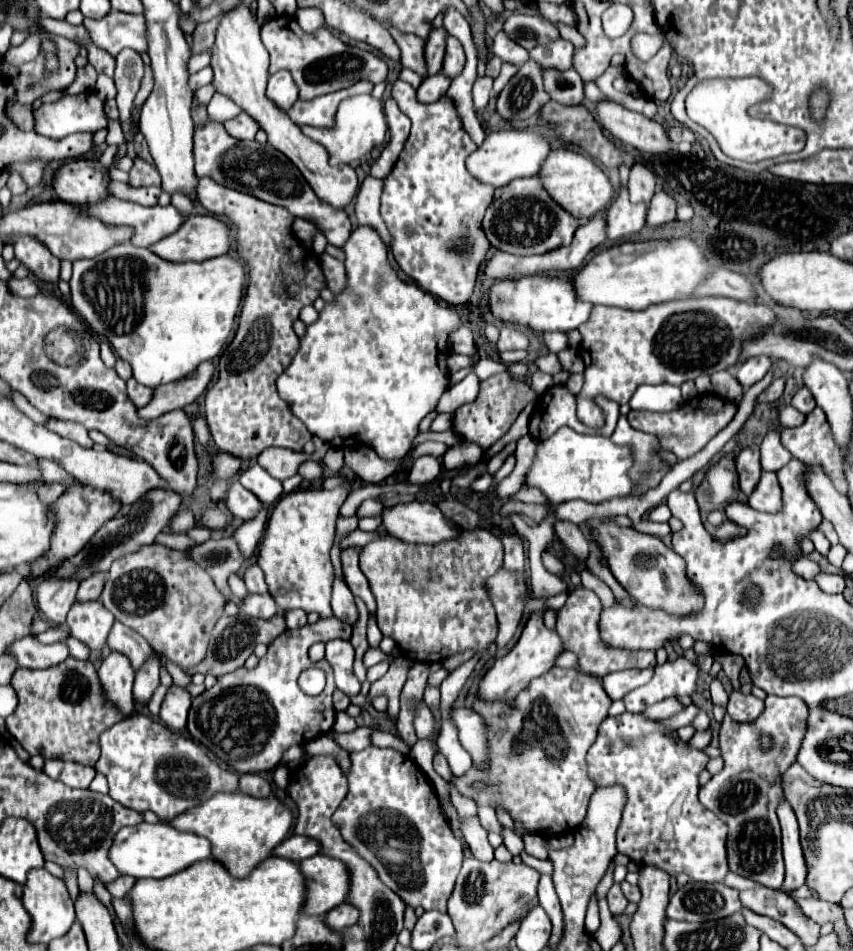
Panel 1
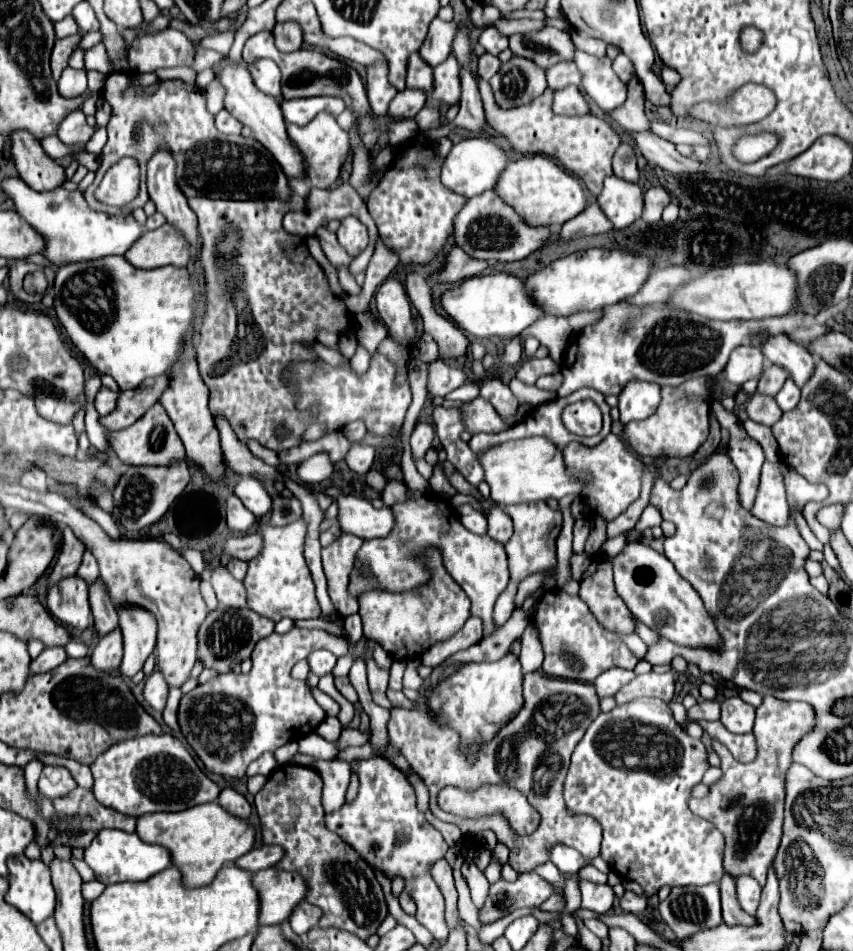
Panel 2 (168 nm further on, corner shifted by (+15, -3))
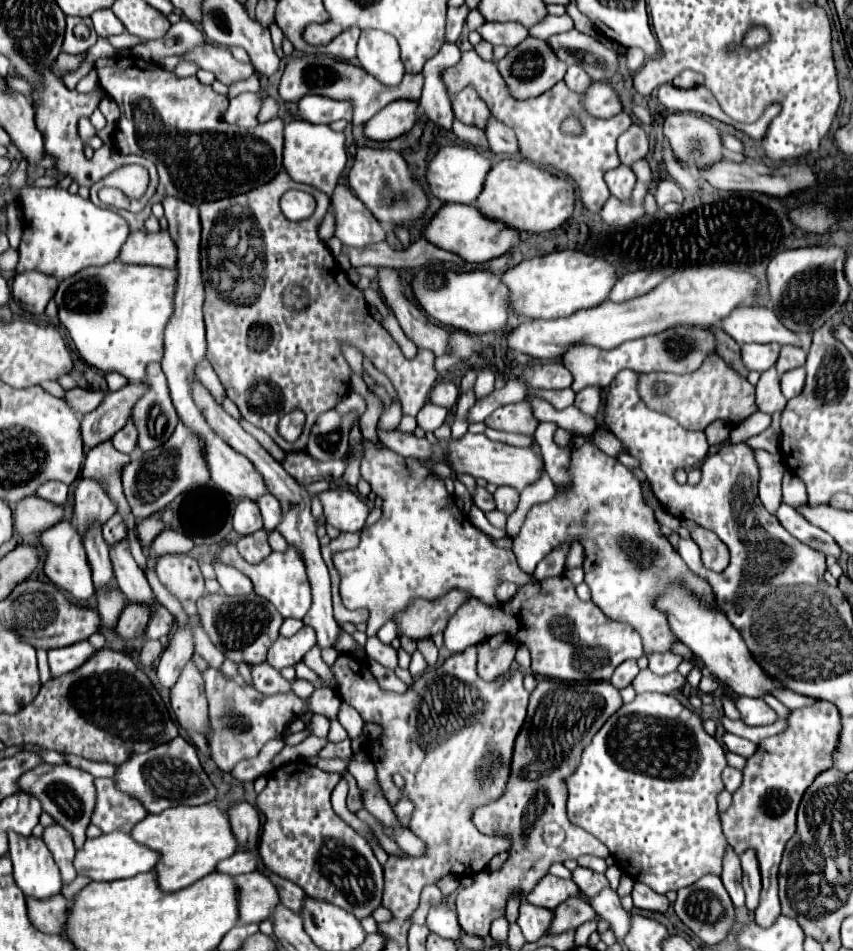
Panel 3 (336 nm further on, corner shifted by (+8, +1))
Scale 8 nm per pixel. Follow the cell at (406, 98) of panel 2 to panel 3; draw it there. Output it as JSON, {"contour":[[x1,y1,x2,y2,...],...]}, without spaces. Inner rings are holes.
{"contour":[[395,100,383,110,379,110,369,122,365,122,363,134,375,142,395,140,413,128,415,110,417,110,417,102]]}

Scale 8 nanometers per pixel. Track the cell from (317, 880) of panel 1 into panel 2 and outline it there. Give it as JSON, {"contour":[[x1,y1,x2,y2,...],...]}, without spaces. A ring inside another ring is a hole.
{"contour":[[266,868,254,874,256,890,260,892,260,924,282,924,290,918,296,904,308,896,308,884,298,872]]}

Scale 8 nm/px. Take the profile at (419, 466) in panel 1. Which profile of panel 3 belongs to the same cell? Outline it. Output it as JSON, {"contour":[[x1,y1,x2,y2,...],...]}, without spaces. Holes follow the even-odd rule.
{"contour":[[427,402,421,410,419,410,419,416,417,416,417,424,423,428,423,430,435,430,439,428,443,422,445,422,445,416,447,416,447,408,443,406,435,406,431,402]]}

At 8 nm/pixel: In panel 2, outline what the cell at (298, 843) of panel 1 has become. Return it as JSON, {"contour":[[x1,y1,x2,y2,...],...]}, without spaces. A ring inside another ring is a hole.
{"contour":[[264,844,264,846,258,846,258,848,250,850,248,854,240,856,236,860,236,866,246,868,250,872,258,872,258,870,276,866,282,858,284,858,284,848,280,848,280,846,266,846]]}

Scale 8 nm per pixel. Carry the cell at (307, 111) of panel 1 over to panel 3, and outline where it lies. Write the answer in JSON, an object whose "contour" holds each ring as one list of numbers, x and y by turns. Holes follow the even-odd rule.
{"contour":[[303,96,299,100,299,112,301,118,311,124,331,124,335,120,347,120,353,118,353,108,349,100,331,100,325,96]]}

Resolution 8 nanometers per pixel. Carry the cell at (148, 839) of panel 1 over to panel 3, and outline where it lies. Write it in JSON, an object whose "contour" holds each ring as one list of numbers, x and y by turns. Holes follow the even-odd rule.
{"contour":[[113,832,113,834,101,834,99,838,87,838,83,848,77,850,77,856,73,860,77,874,87,876,91,880,121,880,121,878,131,878,135,874,141,872,149,872,153,870,153,866,157,864,159,854,149,850,147,846,137,844,129,834,125,832]]}

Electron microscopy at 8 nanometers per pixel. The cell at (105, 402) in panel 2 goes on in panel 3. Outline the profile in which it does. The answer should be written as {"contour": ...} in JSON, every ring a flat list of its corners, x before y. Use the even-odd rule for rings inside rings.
{"contour":[[83,388,65,390,65,402,77,414,87,414,87,412,95,410,101,404,103,396,105,396,103,392,91,392,91,390,83,390]]}

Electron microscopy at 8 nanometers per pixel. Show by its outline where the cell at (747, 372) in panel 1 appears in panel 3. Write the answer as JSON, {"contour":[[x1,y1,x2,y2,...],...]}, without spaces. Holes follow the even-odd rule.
{"contour":[[745,344,741,346,741,356,749,370,765,372,777,362,779,350,781,350,779,344]]}

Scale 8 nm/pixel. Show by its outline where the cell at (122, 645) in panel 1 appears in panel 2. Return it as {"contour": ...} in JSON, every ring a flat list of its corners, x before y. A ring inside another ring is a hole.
{"contour":[[100,580,92,584,88,590,90,590,90,608,94,616,94,632,98,634,98,638,102,638,114,628,118,628,118,612,116,608,112,608,106,586]]}

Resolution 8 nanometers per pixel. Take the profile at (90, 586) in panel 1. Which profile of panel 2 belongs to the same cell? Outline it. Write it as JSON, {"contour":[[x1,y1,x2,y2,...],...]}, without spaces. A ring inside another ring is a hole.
{"contour":[[90,552,84,554,84,560,82,560,76,576,80,576,86,584,94,584,98,580,98,564,96,564,96,558]]}

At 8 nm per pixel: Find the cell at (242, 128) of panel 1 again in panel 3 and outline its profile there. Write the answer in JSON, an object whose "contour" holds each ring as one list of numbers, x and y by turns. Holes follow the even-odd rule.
{"contour":[[241,92,239,96,229,100,229,108,225,112,225,120,229,124,237,124,237,126,257,126,257,114,261,110,261,94,253,94,253,92]]}

